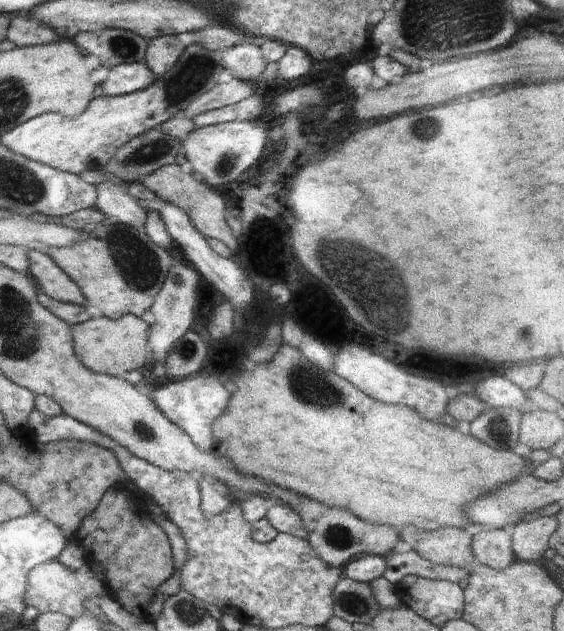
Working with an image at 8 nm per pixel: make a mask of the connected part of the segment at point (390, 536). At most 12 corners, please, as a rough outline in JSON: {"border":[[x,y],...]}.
{"border":[[286,492],[307,541],[343,568],[362,555],[386,556],[398,534],[350,512]]}

